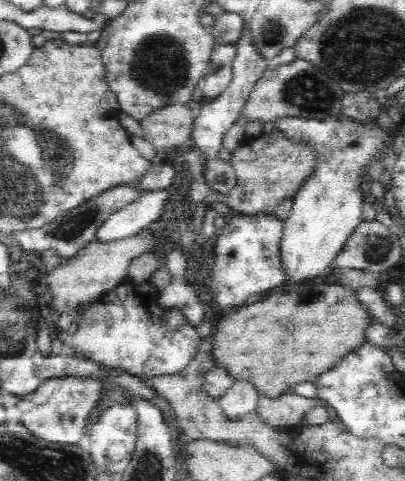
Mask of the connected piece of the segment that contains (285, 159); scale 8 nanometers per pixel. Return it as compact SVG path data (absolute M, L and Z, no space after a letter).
M277 128L257 137L244 136L230 159L230 166L236 177L234 186L227 193L221 193L205 183L201 175L201 159L193 153L193 149L184 152L183 156L184 161L191 165L193 179L188 195L195 203L226 203L233 214L248 216L273 215L277 205L283 200L295 197L307 180L315 175L317 165L320 165L318 147L309 138L289 137L285 130Z

